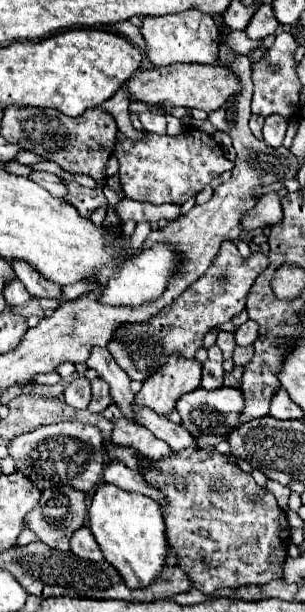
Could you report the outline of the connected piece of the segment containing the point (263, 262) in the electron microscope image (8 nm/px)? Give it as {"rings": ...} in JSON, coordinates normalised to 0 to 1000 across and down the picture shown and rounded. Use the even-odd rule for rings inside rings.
{"rings":[[[734,395],[728,408],[636,464],[623,464],[577,493],[531,503],[492,526],[459,529],[407,529],[374,539],[367,556],[354,559],[354,572],[387,598],[426,614],[426,621],[472,624],[492,618],[525,598],[551,592],[564,578],[597,585],[636,585],[643,572],[662,565],[662,552],[702,533],[728,533],[761,516],[787,513],[807,503],[807,484],[826,471],[839,451],[885,435],[885,422],[866,412],[833,412],[813,425],[793,425],[767,395]]]}

